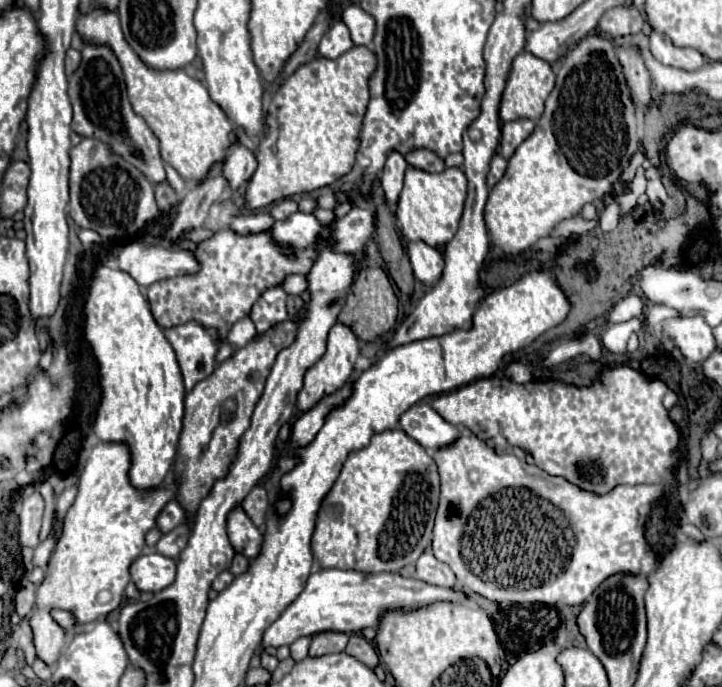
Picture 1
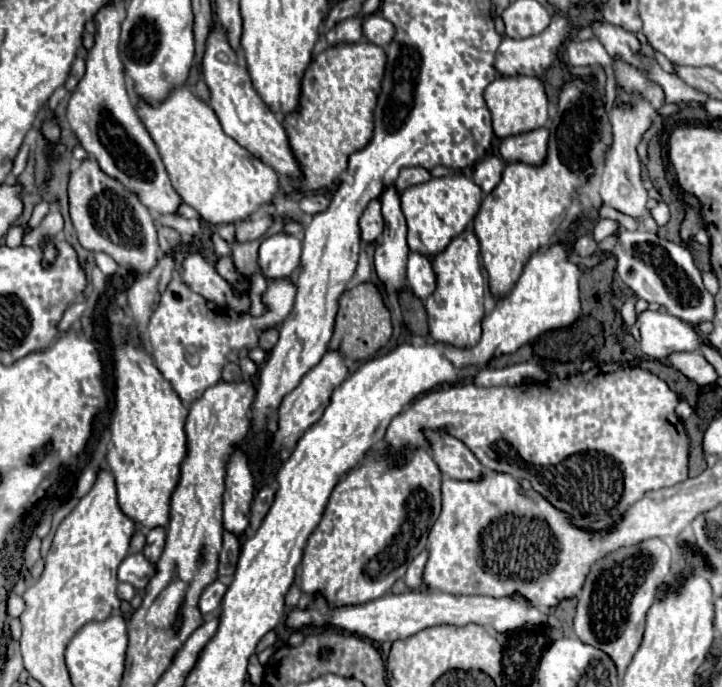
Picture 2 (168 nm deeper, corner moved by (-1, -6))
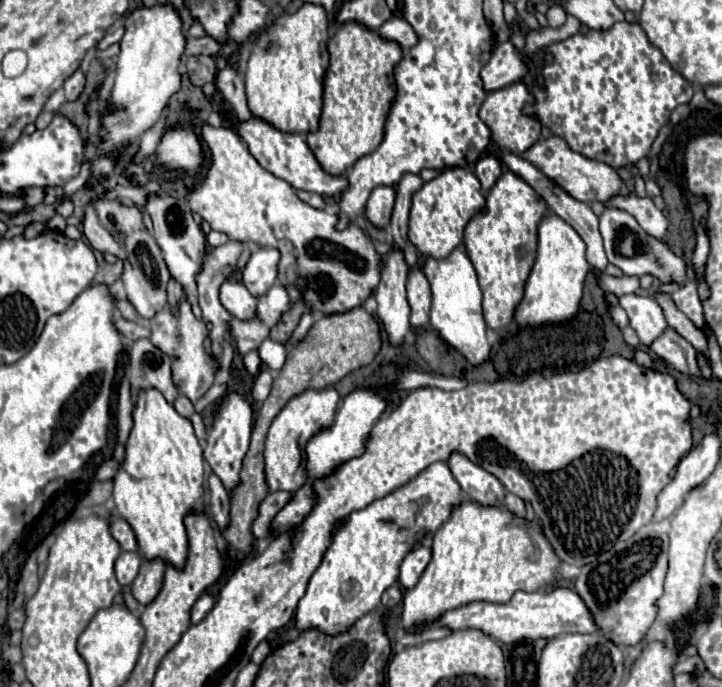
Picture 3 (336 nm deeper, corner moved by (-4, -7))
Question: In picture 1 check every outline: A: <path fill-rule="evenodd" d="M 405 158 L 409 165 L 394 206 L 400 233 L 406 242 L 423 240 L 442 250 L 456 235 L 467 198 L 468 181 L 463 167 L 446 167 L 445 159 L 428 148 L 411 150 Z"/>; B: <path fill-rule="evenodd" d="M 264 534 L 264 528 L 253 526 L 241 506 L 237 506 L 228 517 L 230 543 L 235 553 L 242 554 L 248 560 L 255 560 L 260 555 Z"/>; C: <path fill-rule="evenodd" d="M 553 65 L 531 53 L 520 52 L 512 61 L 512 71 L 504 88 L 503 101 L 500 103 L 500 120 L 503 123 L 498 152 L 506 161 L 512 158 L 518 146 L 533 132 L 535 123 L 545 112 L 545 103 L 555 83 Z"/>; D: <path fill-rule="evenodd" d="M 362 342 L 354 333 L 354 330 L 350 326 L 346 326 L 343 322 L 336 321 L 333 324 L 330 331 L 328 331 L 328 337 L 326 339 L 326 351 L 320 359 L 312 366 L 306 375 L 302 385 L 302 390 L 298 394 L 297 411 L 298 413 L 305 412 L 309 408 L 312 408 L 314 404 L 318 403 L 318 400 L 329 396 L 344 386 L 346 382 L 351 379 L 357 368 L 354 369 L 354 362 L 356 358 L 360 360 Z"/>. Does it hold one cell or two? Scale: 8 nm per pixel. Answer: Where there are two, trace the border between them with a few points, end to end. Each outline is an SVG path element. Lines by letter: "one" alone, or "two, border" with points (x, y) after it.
A: two, border (409, 165), (411, 164), (432, 172), (441, 171), (446, 168)
B: one
C: two, border (535, 122), (527, 117), (522, 117), (503, 123)
D: one

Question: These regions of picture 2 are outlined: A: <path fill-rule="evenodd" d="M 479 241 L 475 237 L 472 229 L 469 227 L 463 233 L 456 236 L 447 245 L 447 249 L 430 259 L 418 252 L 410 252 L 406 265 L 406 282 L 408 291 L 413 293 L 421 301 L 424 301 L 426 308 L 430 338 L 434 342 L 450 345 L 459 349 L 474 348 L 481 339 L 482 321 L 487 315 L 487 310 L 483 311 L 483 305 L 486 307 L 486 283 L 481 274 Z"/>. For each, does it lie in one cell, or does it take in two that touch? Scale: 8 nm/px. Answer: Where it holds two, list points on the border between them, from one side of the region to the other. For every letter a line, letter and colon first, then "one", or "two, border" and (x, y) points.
A: two, border (432, 259), (431, 264), (435, 287), (423, 300)

